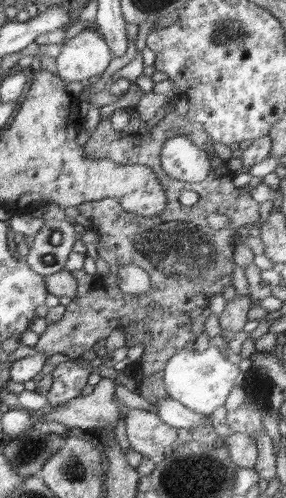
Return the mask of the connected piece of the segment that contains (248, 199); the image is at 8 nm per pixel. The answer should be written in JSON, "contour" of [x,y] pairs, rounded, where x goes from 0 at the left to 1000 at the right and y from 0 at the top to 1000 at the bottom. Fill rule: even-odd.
{"contour":[[[360,241],[339,249],[336,265],[322,273],[311,273],[308,283],[297,287],[297,309],[308,317],[329,321],[367,323],[392,319],[392,325],[420,327],[427,331],[493,329],[531,335],[531,341],[545,345],[559,361],[559,369],[573,373],[580,394],[587,394],[591,412],[584,418],[559,426],[545,436],[507,438],[486,432],[458,430],[458,426],[434,424],[420,406],[406,398],[364,398],[357,402],[329,406],[301,406],[290,412],[273,414],[273,424],[315,442],[318,460],[325,460],[350,476],[350,486],[339,496],[343,512],[357,516],[371,528],[385,534],[385,552],[371,556],[332,554],[325,574],[297,594],[280,598],[262,596],[252,602],[227,606],[227,629],[217,641],[203,643],[164,655],[161,663],[140,671],[129,691],[119,703],[143,709],[154,717],[168,717],[178,723],[199,719],[241,719],[245,723],[283,723],[283,717],[297,707],[322,703],[329,687],[357,677],[374,677],[399,661],[420,661],[441,667],[441,697],[469,697],[503,691],[503,709],[490,721],[476,727],[483,735],[483,747],[497,751],[490,767],[483,767],[483,785],[497,799],[507,799],[528,811],[545,801],[566,801],[566,797],[587,797],[580,769],[570,765],[570,745],[584,737],[584,729],[598,725],[615,711],[636,703],[678,703],[685,675],[713,667],[713,643],[734,635],[727,618],[713,618],[692,624],[685,639],[650,639],[643,631],[643,614],[650,606],[664,606],[671,594],[685,594],[692,586],[727,586],[727,596],[741,590],[776,588],[769,578],[776,570],[762,570],[762,562],[783,558],[787,574],[811,574],[811,568],[797,568],[797,550],[811,542],[811,502],[818,502],[818,490],[804,490],[804,466],[797,462],[829,462],[846,452],[885,452],[888,448],[913,446],[920,442],[923,424],[913,416],[913,408],[895,406],[878,390],[867,388],[867,376],[829,378],[818,371],[822,347],[790,337],[762,317],[755,317],[755,305],[748,305],[745,281],[734,271],[720,267],[713,251],[699,247],[699,261],[650,261],[650,273],[699,297],[713,297],[734,313],[734,325],[741,325],[741,341],[727,347],[727,355],[699,365],[654,367],[612,359],[587,349],[577,349],[559,337],[559,301],[563,289],[535,289],[524,293],[497,293],[497,273],[476,271],[476,267],[420,267],[392,255],[388,241]],[[647,382],[678,382],[692,390],[692,406],[671,410],[671,414],[636,414],[622,396]],[[741,430],[776,430],[797,434],[804,442],[804,458],[776,458],[773,462],[741,462],[727,454],[727,434]],[[427,534],[483,534],[497,538],[528,560],[528,574],[514,586],[497,586],[479,594],[462,590],[434,590],[416,580],[413,554],[420,538]]]}

